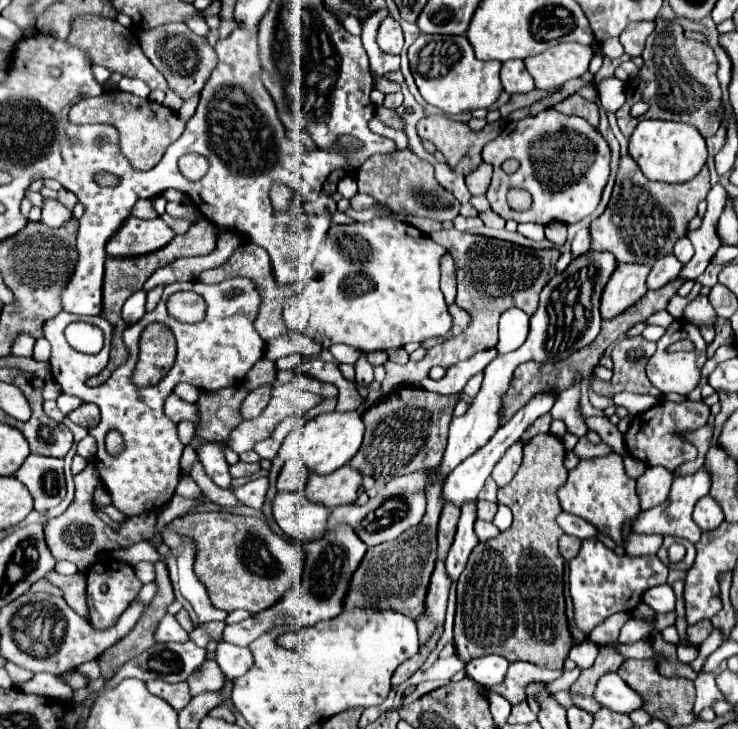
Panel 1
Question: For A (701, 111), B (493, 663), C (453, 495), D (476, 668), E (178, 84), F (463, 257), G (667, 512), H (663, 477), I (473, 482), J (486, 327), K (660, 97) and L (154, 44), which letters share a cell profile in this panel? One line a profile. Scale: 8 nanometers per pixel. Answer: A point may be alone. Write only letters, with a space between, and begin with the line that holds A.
A K
B D
C I
E L
F J
G
H

